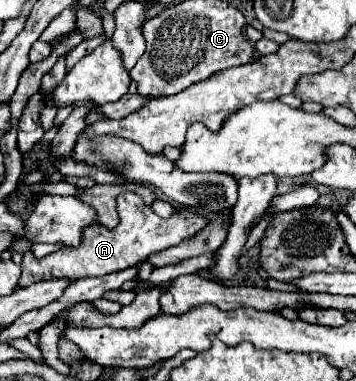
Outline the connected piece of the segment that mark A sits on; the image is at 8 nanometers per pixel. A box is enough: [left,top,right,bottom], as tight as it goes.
[19,193,209,287]

